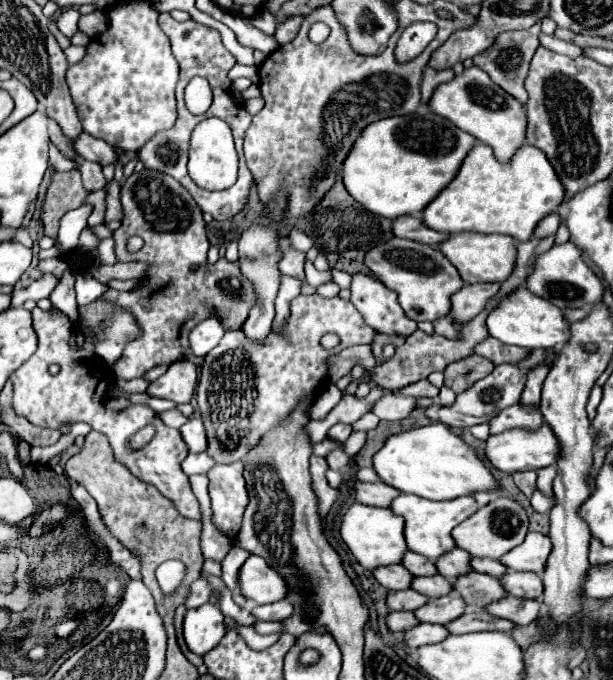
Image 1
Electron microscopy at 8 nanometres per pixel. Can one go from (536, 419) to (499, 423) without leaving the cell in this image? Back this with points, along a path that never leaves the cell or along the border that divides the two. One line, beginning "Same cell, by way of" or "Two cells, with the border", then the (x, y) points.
Same cell, by way of (517, 419)

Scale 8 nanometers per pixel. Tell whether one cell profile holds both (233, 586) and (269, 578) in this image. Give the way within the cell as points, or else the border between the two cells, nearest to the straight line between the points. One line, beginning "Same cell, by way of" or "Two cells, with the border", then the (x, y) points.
Two cells, with the border (241, 593), (239, 581), (240, 570), (242, 569), (242, 566), (246, 563), (246, 560), (248, 560), (248, 558), (250, 558), (250, 556), (253, 555)

